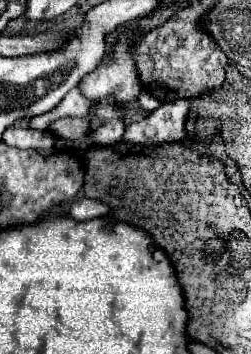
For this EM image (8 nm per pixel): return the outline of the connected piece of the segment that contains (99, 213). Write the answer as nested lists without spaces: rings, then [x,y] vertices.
[[[79,199],[71,205],[71,217],[75,221],[89,221],[95,217],[103,217],[105,213],[109,213],[111,207],[103,205],[101,201],[93,201],[93,199]]]

